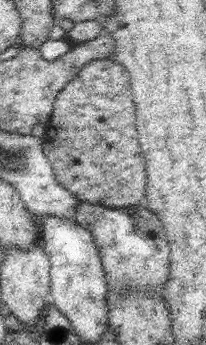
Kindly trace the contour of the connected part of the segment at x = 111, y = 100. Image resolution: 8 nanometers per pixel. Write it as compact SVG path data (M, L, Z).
M110 57L95 59L94 61L87 63L80 70L80 73L76 75L70 83L67 83L64 89L60 90L60 93L58 93L53 102L53 112L48 123L46 124L46 131L42 140L44 153L50 160L56 181L68 189L68 191L71 191L74 194L74 197L80 202L86 201L96 205L100 204L106 207L111 206L112 208L143 205L144 200L146 199L145 193L147 186L147 173L145 170L145 157L143 151L141 150L141 145L139 144L135 105L128 70L126 70L122 64L110 59Z

